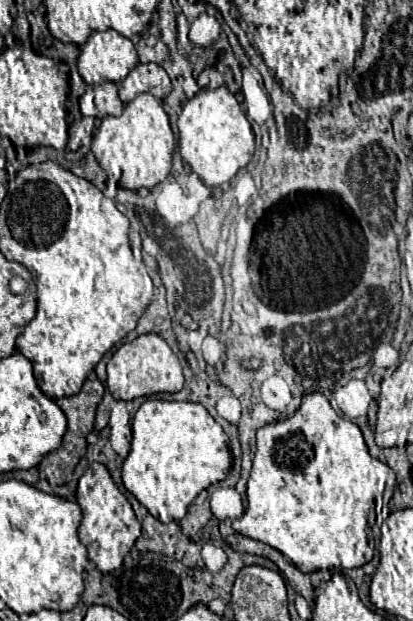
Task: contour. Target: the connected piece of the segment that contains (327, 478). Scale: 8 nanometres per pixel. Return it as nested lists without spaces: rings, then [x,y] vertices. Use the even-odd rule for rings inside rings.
[[[315,391],[315,393],[309,393],[309,395],[303,397],[301,407],[295,411],[295,415],[291,415],[289,419],[279,421],[279,423],[269,423],[269,425],[265,425],[265,427],[261,427],[257,431],[257,453],[253,457],[253,469],[251,469],[251,475],[249,475],[249,481],[247,481],[247,509],[245,509],[243,517],[239,521],[233,521],[233,529],[237,533],[245,535],[245,537],[257,539],[257,541],[261,541],[265,545],[271,545],[273,549],[281,551],[303,573],[311,573],[311,571],[319,571],[319,569],[361,567],[361,565],[365,565],[369,561],[367,553],[371,551],[371,544],[369,544],[367,537],[367,527],[368,519],[376,519],[375,499],[381,496],[384,505],[385,498],[387,500],[387,497],[389,499],[392,497],[396,484],[395,473],[385,463],[369,455],[359,427],[355,423],[347,421],[347,419],[341,419],[335,413],[335,409],[329,405],[329,399],[323,393]]]

